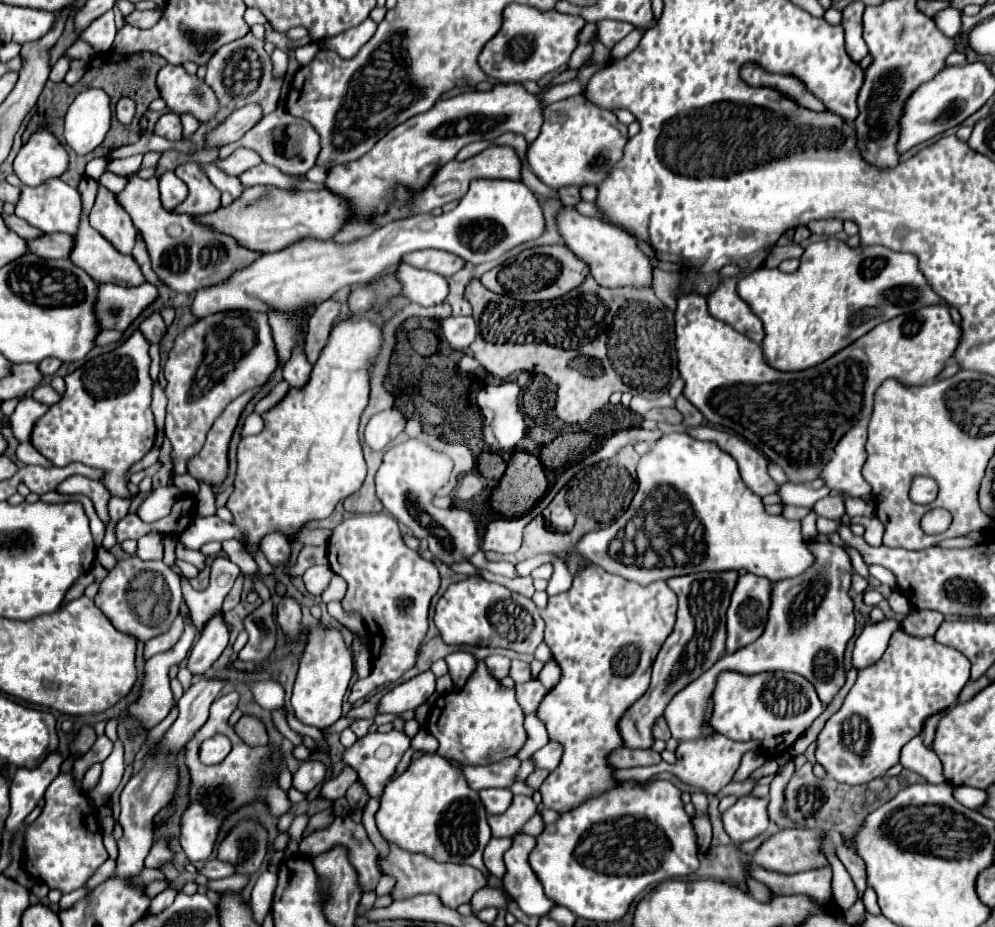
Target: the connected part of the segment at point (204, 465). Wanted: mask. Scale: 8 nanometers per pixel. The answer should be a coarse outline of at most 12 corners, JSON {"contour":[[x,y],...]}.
{"contour":[[237,397],[213,423],[207,443],[187,467],[217,485],[227,475],[227,447],[245,403]]}

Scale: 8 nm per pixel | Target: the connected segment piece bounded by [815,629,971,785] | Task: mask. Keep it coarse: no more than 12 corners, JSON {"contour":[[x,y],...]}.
{"contour":[[895,631],[819,733],[817,763],[863,785],[923,719],[971,663]]}

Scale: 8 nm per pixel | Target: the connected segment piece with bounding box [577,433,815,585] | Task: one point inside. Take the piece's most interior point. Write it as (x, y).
(730, 529)

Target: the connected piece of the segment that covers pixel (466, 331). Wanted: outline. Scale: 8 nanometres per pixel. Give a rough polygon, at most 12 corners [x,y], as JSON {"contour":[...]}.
{"contour":[[473,317],[441,321],[453,349],[467,349],[477,337]]}

